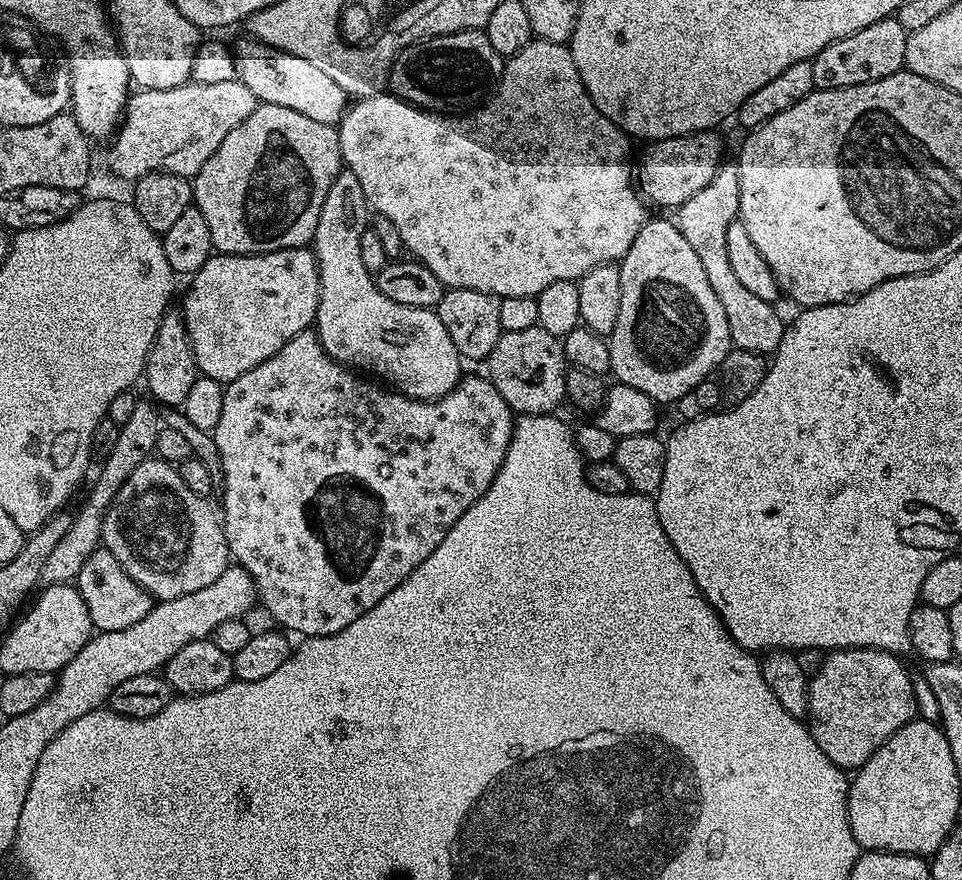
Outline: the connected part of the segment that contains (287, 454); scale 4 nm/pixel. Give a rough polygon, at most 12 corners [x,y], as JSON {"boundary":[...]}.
{"boundary":[[315,331],[227,384],[228,555],[338,634],[490,490],[487,375],[412,400]]}

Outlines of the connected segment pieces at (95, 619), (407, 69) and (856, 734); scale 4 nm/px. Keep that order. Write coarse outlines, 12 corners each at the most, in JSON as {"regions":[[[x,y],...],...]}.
{"regions":[[[103,546],[76,589],[96,632],[126,630],[154,598]],[[487,31],[398,53],[391,95],[441,114],[491,97],[505,57]],[[877,648],[827,653],[808,681],[822,754],[858,770],[917,715]]]}

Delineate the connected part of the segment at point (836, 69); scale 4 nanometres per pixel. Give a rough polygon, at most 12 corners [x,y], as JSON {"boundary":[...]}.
{"boundary":[[878,18],[811,59],[816,88],[904,68],[908,34]]}

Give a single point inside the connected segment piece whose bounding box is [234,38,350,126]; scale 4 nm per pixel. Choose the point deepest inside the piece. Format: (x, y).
(279, 78)

